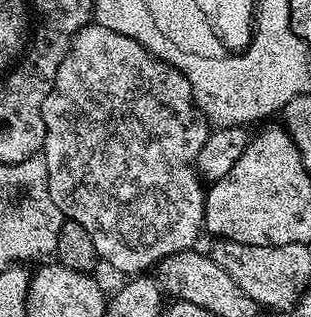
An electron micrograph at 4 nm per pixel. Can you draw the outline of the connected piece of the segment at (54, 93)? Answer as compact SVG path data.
M90 24L74 36L63 64L59 64L51 92L47 100L43 100L43 128L45 129L43 157L47 164L51 200L55 200L55 208L59 208L59 212L68 221L83 224L83 228L91 232L97 257L102 263L110 262L115 269L122 270L125 276L136 276L148 271L150 269L148 266L156 267L162 258L194 249L193 241L203 234L205 224L206 187L197 172L197 161L203 144L209 139L211 127L205 121L205 115L197 105L191 84L187 76L183 76L183 72L179 72L161 58L154 58L149 51L145 50L143 44L139 44L131 36L117 35L111 32L111 28Z

